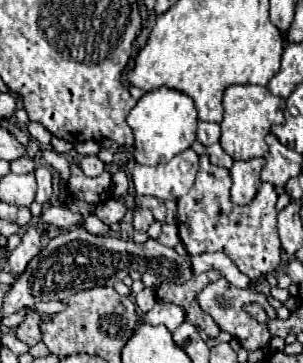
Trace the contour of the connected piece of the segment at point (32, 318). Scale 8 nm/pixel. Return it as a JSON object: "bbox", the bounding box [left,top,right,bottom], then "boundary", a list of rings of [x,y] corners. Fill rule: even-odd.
{"bbox":[22,310,50,346],"boundary":[[[26,310],[24,322],[22,322],[22,342],[26,342],[28,346],[34,346],[42,340],[42,330],[40,324],[44,320],[50,320],[46,314],[40,314],[38,310]]]}

